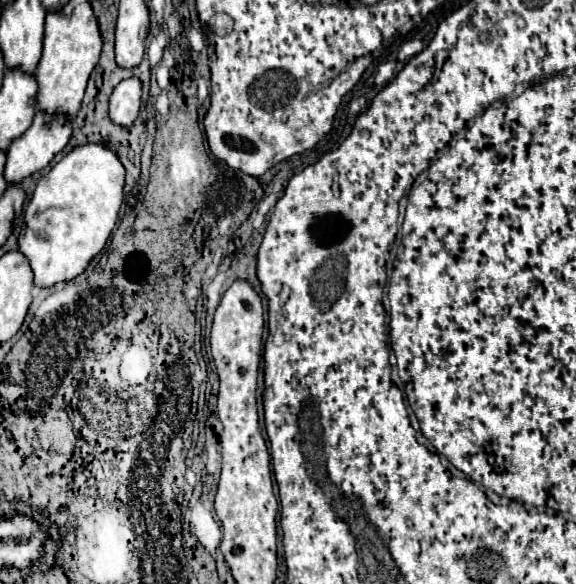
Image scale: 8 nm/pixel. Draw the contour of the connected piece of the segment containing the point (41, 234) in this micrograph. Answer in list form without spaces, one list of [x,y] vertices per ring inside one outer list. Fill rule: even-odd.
[[[86,144],[68,152],[48,174],[44,174],[32,194],[32,200],[24,212],[24,228],[18,236],[18,252],[30,260],[34,284],[50,288],[58,282],[74,280],[86,270],[90,260],[104,248],[122,204],[124,166],[118,156],[102,144]]]

